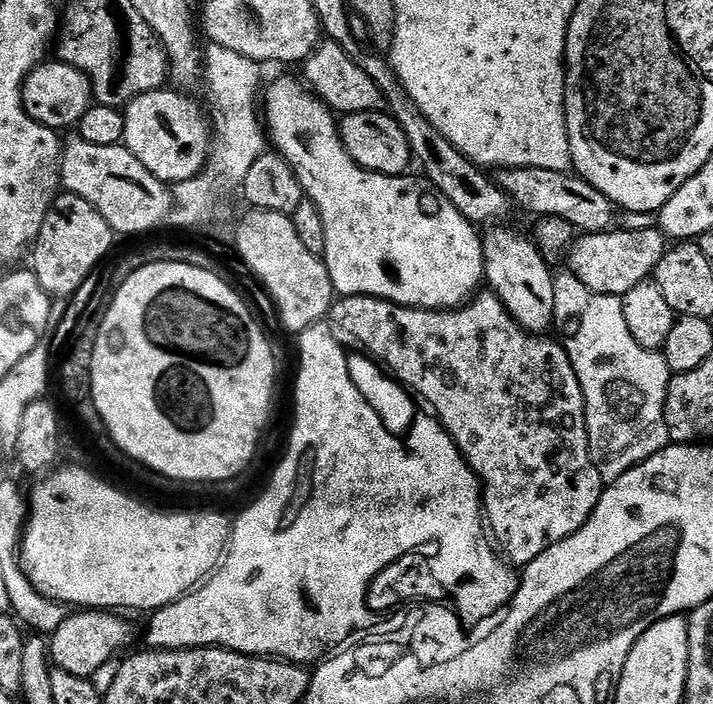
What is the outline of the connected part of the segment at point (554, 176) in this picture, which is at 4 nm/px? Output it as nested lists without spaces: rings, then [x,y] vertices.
[[[502,168],[495,173],[496,184],[508,195],[509,201],[516,204],[532,218],[549,216],[550,218],[566,218],[570,226],[581,233],[607,232],[613,227],[612,219],[618,215],[610,198],[602,194],[590,182],[586,182],[578,174],[559,172],[558,170],[542,170],[541,168]]]

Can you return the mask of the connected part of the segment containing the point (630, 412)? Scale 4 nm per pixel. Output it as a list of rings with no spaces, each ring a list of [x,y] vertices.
[[[564,270],[556,276],[556,319],[555,327],[560,327],[559,339],[564,345],[566,354],[574,366],[574,374],[578,374],[578,382],[584,395],[586,410],[586,426],[588,427],[588,449],[592,455],[594,466],[598,470],[601,481],[611,482],[626,474],[628,468],[640,464],[656,452],[668,447],[668,428],[664,425],[664,407],[668,384],[673,373],[663,351],[648,352],[638,342],[634,342],[634,334],[626,327],[626,314],[622,314],[623,299],[618,296],[594,294],[572,275]]]

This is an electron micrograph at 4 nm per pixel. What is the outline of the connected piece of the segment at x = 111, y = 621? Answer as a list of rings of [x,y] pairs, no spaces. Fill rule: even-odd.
[[[76,610],[67,615],[62,622],[62,626],[58,626],[56,632],[50,636],[50,659],[57,669],[65,671],[74,676],[95,677],[95,672],[99,668],[104,668],[112,660],[115,652],[120,652],[132,640],[132,628],[123,620],[123,615],[117,614],[112,610]]]

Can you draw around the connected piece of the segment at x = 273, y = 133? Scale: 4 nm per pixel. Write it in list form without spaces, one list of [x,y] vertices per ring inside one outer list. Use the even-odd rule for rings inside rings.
[[[299,79],[296,80],[276,80],[269,86],[268,97],[265,100],[263,97],[262,100],[262,108],[266,113],[266,132],[270,137],[271,147],[284,156],[286,162],[290,162],[294,174],[298,174],[298,182],[302,186],[305,197],[312,200],[314,206],[318,206],[318,214],[322,214],[322,226],[326,226],[326,250],[322,259],[328,267],[333,293],[340,296],[373,296],[379,300],[389,300],[400,304],[403,308],[425,308],[431,312],[446,312],[453,308],[463,308],[473,296],[481,291],[485,283],[484,241],[477,225],[470,223],[462,214],[458,214],[458,210],[454,210],[454,206],[450,206],[447,198],[432,184],[429,184],[427,179],[415,180],[412,174],[387,176],[377,172],[367,172],[362,166],[358,166],[358,162],[350,158],[342,142],[338,120],[332,109],[327,104],[323,104],[311,91],[306,90],[305,85]]]

